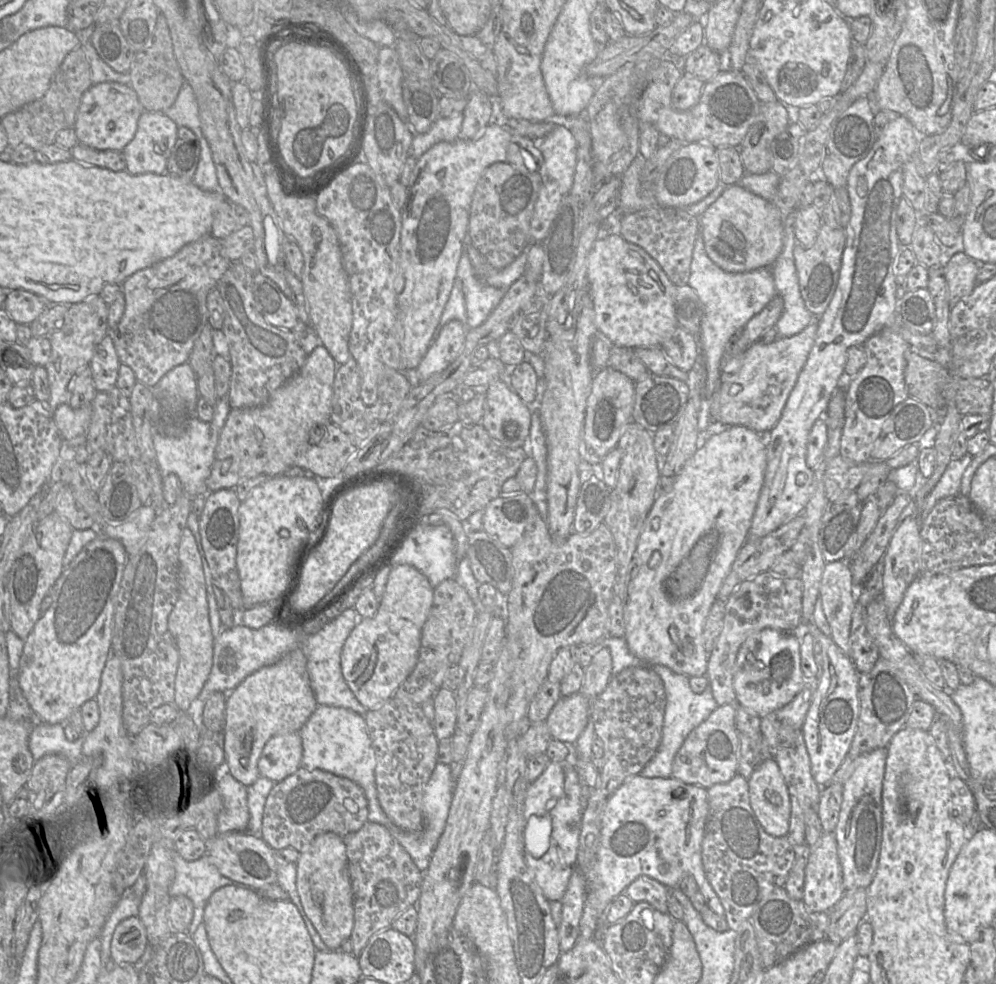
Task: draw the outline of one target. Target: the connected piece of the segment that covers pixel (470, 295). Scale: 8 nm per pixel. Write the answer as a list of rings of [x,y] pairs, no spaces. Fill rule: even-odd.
[[[463,252],[456,277],[461,280],[467,312],[467,329],[480,326],[498,306],[505,291],[479,279],[471,261]]]

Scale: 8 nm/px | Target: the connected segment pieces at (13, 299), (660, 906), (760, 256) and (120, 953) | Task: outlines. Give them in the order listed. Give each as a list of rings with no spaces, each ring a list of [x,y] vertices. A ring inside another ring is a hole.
[[[15,289],[6,292],[3,308],[16,324],[30,325],[48,305],[44,299],[32,292]]]
[[[640,875],[625,889],[625,894],[634,902],[647,902],[660,912],[667,912],[667,897],[671,891],[661,882]]]
[[[739,184],[727,186],[699,218],[709,258],[727,272],[770,268],[783,248],[784,224],[777,207]]]
[[[138,916],[122,920],[114,930],[110,957],[116,965],[136,963],[148,946],[147,932]]]

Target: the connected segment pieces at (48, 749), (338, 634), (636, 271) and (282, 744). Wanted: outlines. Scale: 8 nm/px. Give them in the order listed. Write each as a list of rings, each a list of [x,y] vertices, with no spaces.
[[[34,723],[28,747],[35,762],[48,754],[64,756],[71,766],[81,760],[84,737],[70,742],[65,737],[63,727],[63,724]]]
[[[355,608],[346,609],[316,633],[309,635],[307,638],[300,638],[300,646],[296,649],[301,649],[306,657],[310,685],[317,704],[345,708],[364,717],[367,709],[359,703],[347,685],[340,663],[341,651],[345,641],[362,619],[363,617]]]
[[[618,232],[599,237],[587,260],[587,278],[595,312],[597,330],[612,345],[638,348],[660,347],[678,327],[673,306],[675,285],[659,264],[641,247],[628,243]]]
[[[298,732],[272,737],[258,760],[260,777],[274,783],[283,781],[301,767],[302,754],[302,740]]]

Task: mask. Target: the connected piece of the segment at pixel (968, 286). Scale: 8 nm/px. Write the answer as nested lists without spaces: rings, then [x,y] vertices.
[[[964,251],[951,256],[945,265],[948,301],[952,308],[959,300],[968,296],[977,285],[980,264]]]

